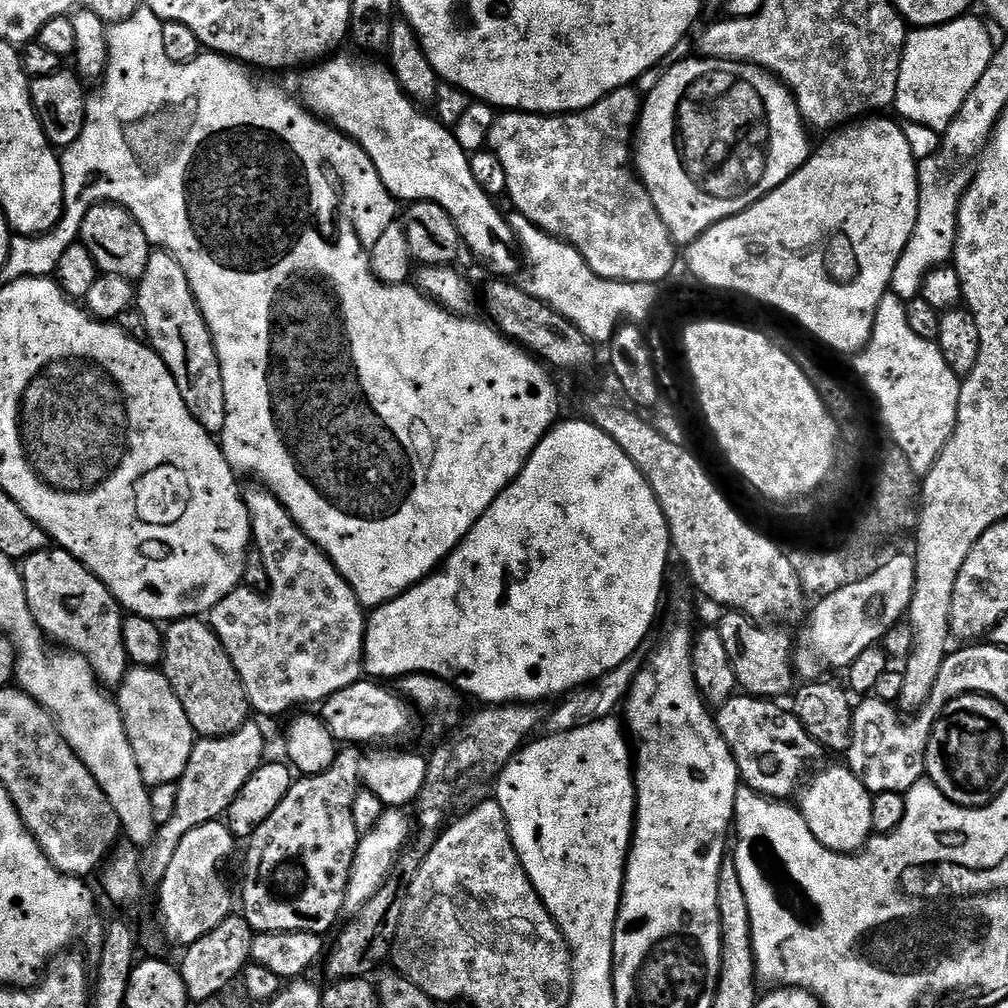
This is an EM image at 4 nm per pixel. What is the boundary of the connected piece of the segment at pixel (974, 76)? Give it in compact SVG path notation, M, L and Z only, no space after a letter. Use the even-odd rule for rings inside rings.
M972 14L959 16L957 20L951 20L945 24L936 24L932 28L916 28L909 31L908 39L904 41L904 52L900 55L900 73L894 105L894 112L897 114L895 115L904 116L903 119L910 123L944 130L958 115L976 83L986 74L993 53L991 34L984 29L983 22L975 20Z

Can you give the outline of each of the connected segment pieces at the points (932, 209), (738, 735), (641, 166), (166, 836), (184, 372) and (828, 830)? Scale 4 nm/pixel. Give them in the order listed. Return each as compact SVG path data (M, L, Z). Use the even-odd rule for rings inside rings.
M934 159L919 165L920 174L920 209L916 225L912 231L912 237L908 239L908 245L896 263L896 269L892 275L891 291L907 302L917 299L921 291L924 277L933 268L947 265L953 259L956 246L956 214L960 211L960 198L962 184L956 180L940 180L940 168Z
M737 694L719 705L717 709L714 719L720 728L720 733L723 734L724 741L731 747L740 777L746 786L754 782L758 774L760 766L758 758L762 756L762 732L766 732L766 736L768 734L776 736L778 740L790 740L790 744L796 740L800 742L800 748L806 750L806 754L822 754L820 745L809 735L795 713L789 709L786 711L777 704L779 704L777 701L765 697Z
M695 58L696 60L680 60L660 81L642 104L642 111L638 121L638 135L634 140L634 168L638 173L643 185L648 189L648 197L652 200L662 218L662 222L667 226L668 231L672 233L677 241L691 242L701 236L710 226L714 226L720 220L725 220L728 216L737 216L739 212L744 212L752 204L748 198L734 200L730 208L722 208L720 200L726 194L728 188L720 188L714 180L702 180L694 190L692 182L680 172L678 160L674 156L674 140L672 140L672 120L674 120L674 108L678 102L678 96L684 90L684 84L690 84L690 88L696 88L696 92L702 92L710 88L712 84L720 82L722 78L728 80L734 86L734 76L742 78L750 88L752 88L752 102L738 112L738 116L730 122L732 126L726 126L730 138L732 138L732 150L734 156L740 158L762 158L762 164L766 166L766 178L760 178L760 192L767 194L774 191L779 184L786 182L797 172L801 166L806 163L810 155L808 148L808 132L806 121L800 115L800 107L796 104L796 97L784 84L772 73L767 72L764 68L759 68L756 64L745 64L743 60L721 60L719 58Z
M249 722L227 734L200 736L192 745L192 753L186 762L186 768L176 784L178 800L172 816L159 825L156 839L151 845L152 861L147 861L146 868L156 878L164 875L178 842L190 830L202 826L211 820L220 820L227 813L234 798L246 786L248 779L265 763L264 732L255 722Z
M156 250L149 255L146 268L134 288L134 308L140 311L140 320L148 335L147 343L170 370L192 417L208 432L220 433L224 428L226 402L218 354L208 323L190 290L190 282L170 253Z
M851 767L828 768L809 782L804 797L798 801L798 807L804 813L814 838L818 838L822 846L826 846L831 852L855 854L873 835L872 798L873 793L856 777Z

